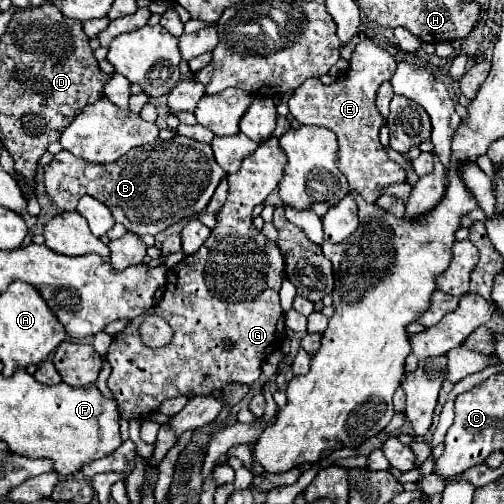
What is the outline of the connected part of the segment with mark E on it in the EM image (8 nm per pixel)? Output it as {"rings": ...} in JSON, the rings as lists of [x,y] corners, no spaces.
{"rings":[[[362,40],[352,52],[350,65],[343,76],[328,86],[322,84],[318,78],[306,80],[300,88],[296,88],[288,106],[290,114],[300,124],[324,126],[336,134],[340,152],[336,164],[346,176],[348,188],[356,190],[368,204],[372,204],[378,200],[386,186],[406,182],[406,172],[400,168],[400,164],[388,158],[378,140],[378,132],[384,126],[384,116],[376,108],[376,94],[380,84],[392,78],[396,62],[372,40]]]}

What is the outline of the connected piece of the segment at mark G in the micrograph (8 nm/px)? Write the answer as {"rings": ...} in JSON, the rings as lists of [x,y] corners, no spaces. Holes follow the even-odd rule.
{"rings":[[[270,138],[262,142],[256,152],[252,152],[242,168],[234,174],[228,174],[228,198],[222,206],[222,210],[216,214],[216,226],[208,240],[200,246],[198,252],[192,256],[186,256],[182,262],[178,262],[172,270],[168,270],[168,282],[166,292],[148,314],[162,316],[172,328],[174,338],[170,344],[162,348],[148,348],[140,342],[138,326],[140,316],[132,318],[128,326],[118,332],[108,348],[106,360],[112,366],[112,374],[108,378],[108,388],[114,394],[114,400],[118,402],[120,414],[124,420],[138,418],[140,424],[140,438],[148,444],[156,442],[156,434],[160,424],[154,420],[148,420],[150,414],[154,414],[160,404],[174,396],[198,396],[198,394],[210,394],[212,390],[220,390],[232,382],[240,384],[252,384],[258,380],[260,362],[266,360],[274,350],[280,348],[282,340],[286,338],[284,330],[284,312],[280,308],[278,290],[282,286],[282,280],[286,278],[286,264],[280,248],[268,240],[260,230],[252,224],[252,210],[256,204],[264,202],[264,198],[278,186],[282,174],[284,174],[284,152],[278,146],[278,138]],[[230,338],[234,342],[232,350],[224,350],[224,340]]]}

